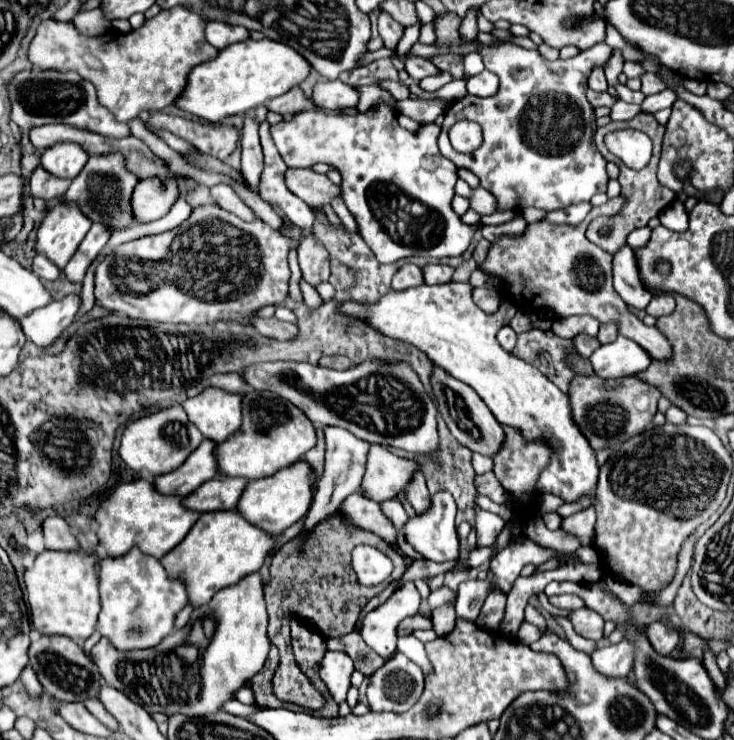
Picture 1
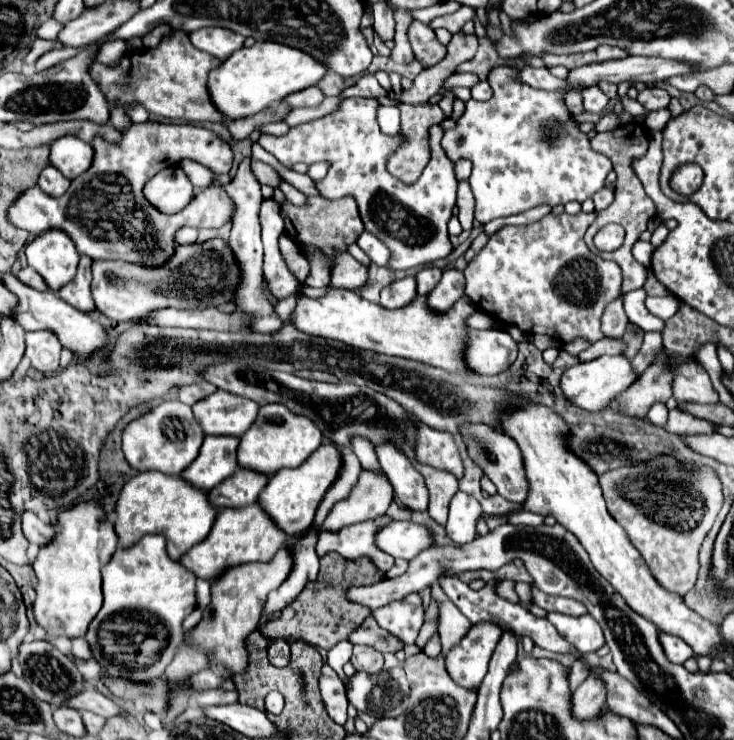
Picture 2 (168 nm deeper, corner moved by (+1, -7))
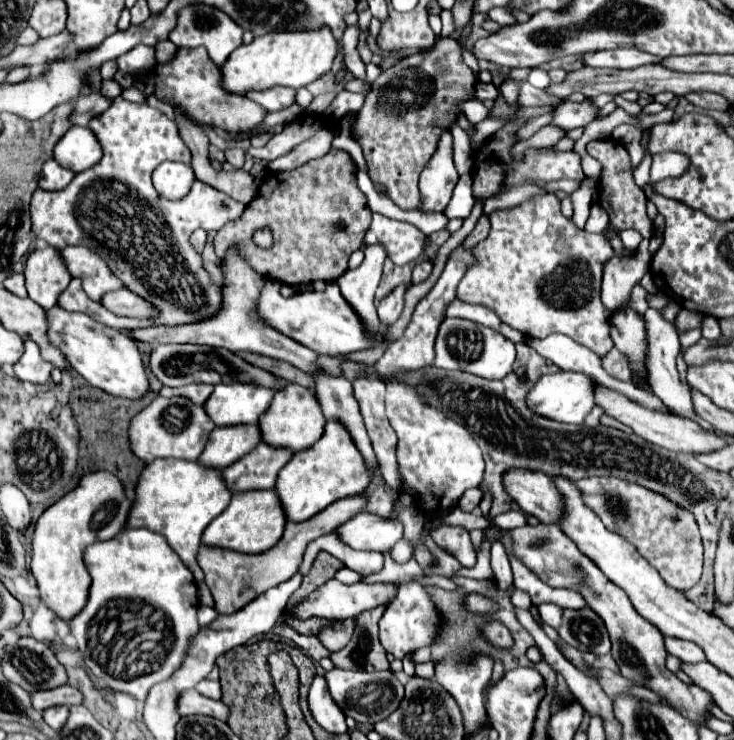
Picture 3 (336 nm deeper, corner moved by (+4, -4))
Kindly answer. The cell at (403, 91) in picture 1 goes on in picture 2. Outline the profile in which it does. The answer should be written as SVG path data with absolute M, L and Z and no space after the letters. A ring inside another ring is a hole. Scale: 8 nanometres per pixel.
M366 74L366 76L362 76L358 82L356 82L356 86L350 86L350 88L346 88L344 92L342 92L342 96L344 98L348 98L348 96L364 96L364 98L384 98L384 96L388 96L388 92L378 84L378 80L376 80L376 76L372 76L372 74Z

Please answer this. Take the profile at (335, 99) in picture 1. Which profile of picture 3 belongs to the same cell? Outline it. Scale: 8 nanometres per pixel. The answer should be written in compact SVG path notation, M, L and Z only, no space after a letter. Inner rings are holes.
M269 87L267 91L247 91L247 99L261 105L265 111L279 111L295 103L295 89L291 87Z

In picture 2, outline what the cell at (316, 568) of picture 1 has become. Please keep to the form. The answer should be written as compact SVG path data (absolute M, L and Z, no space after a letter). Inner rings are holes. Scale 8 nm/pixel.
M334 552L324 554L320 558L318 578L314 582L310 582L310 586L306 586L306 590L302 590L302 594L298 594L298 598L294 602L290 602L290 606L286 606L286 610L282 610L282 614L278 618L262 624L260 634L266 640L270 640L268 660L274 666L280 666L276 662L286 662L288 660L286 648L292 640L304 640L312 646L322 646L324 650L330 650L340 640L346 640L354 630L360 628L364 618L372 614L372 610L366 610L366 606L358 606L356 602L350 602L346 596L348 590L352 586L368 586L368 584L380 582L384 578L386 578L386 572L376 568L376 564L370 562L368 558L346 560Z

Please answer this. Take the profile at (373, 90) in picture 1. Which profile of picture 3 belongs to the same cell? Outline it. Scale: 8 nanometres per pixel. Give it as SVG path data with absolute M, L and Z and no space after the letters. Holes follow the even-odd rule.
M203 47L179 49L179 53L175 55L173 61L155 67L155 81L157 81L155 95L161 101L165 101L169 105L175 103L175 107L181 107L191 119L195 119L207 127L221 127L231 133L237 133L237 131L241 133L241 131L255 129L265 117L263 107L245 99L243 95L229 93L221 87L221 71L209 59L209 55L207 55L207 51L203 51Z

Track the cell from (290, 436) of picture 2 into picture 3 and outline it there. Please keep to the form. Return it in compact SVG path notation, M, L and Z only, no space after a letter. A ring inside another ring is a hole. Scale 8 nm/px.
M285 385L279 389L271 401L271 407L261 415L259 427L263 441L273 447L287 447L291 451L303 451L321 439L325 427L325 415L319 407L319 399L313 389L301 385Z

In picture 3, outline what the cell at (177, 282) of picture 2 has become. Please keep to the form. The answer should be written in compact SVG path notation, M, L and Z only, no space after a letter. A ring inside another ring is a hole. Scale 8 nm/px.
M65 247L59 251L61 259L71 273L71 277L81 279L83 291L93 299L99 301L101 295L107 291L123 289L125 285L109 271L107 263L87 247Z

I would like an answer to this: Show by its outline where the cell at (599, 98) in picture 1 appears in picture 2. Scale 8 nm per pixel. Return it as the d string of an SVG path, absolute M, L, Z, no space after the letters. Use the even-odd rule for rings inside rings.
M568 92L566 94L566 106L570 108L570 112L574 112L574 114L582 114L584 110L582 110L582 94L580 92Z

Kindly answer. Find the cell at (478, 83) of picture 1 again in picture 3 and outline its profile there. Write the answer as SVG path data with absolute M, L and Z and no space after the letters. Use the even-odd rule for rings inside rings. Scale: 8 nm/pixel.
M477 83L477 99L487 99L487 101L495 101L499 97L499 91L493 83Z

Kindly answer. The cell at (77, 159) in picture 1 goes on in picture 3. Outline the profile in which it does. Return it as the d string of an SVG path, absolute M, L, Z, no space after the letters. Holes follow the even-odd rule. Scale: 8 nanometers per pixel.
M71 127L55 145L55 159L63 167L79 173L101 159L101 143L89 127Z

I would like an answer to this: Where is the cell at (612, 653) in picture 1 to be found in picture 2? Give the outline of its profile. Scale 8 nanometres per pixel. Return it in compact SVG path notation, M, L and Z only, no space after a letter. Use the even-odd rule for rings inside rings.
M588 674L588 678L574 690L574 716L578 720L586 720L596 716L606 704L606 682L596 674Z

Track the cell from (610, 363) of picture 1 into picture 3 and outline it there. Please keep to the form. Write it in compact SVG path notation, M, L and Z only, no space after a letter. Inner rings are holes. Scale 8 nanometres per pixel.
M557 371L551 375L543 375L533 385L533 389L527 393L527 407L531 407L531 411L535 411L535 415L541 415L551 421L581 425L583 419L589 415L589 411L595 407L593 389L595 389L595 381L591 377L587 377L583 373Z

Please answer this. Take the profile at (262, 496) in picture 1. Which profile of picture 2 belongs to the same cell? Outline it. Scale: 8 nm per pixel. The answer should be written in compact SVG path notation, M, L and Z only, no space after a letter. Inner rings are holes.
M322 444L302 466L298 468L286 468L274 474L262 494L258 496L258 506L278 524L282 532L288 536L302 534L310 528L314 512L322 500L322 494L328 490L328 486L334 482L340 470L340 454L334 444Z

